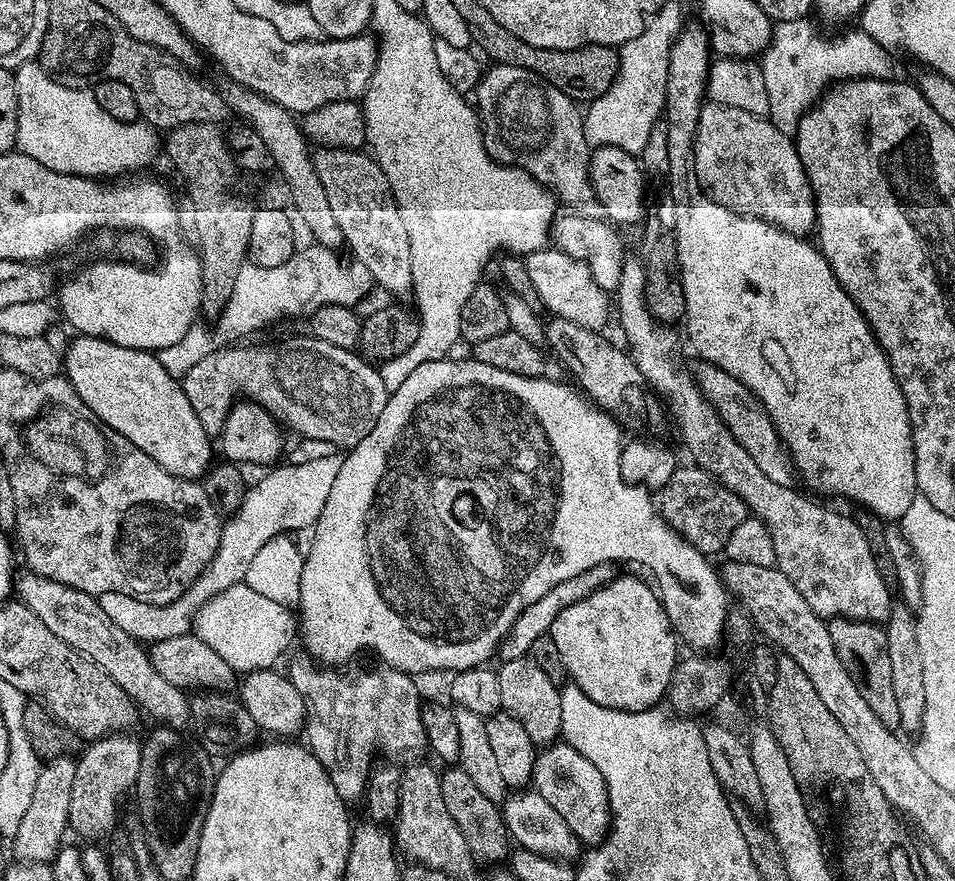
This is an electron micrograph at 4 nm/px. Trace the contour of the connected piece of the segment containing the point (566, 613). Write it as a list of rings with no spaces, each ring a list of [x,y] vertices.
[[[617,575],[616,579],[594,594],[582,598],[582,602],[566,606],[566,610],[562,610],[552,623],[550,635],[558,646],[558,654],[562,654],[565,673],[571,683],[577,684],[591,700],[598,702],[598,706],[646,711],[647,708],[657,707],[665,699],[668,685],[672,682],[678,663],[678,637],[672,631],[670,618],[666,618],[666,610],[655,587],[647,579],[644,580],[636,576]]]

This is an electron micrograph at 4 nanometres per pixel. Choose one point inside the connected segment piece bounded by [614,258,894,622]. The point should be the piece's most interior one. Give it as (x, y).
(825, 554)

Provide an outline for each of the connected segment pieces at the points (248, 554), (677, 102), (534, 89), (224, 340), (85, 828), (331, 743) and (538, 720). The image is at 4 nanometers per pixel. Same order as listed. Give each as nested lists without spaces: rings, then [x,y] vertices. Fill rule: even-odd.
[[[340,452],[329,453],[286,466],[277,465],[253,487],[251,485],[245,491],[242,506],[223,523],[214,558],[203,574],[174,602],[151,604],[121,592],[99,596],[102,610],[106,610],[110,622],[118,622],[126,634],[141,642],[186,636],[193,631],[194,619],[202,606],[238,582],[248,584],[271,601],[295,609],[300,603],[305,553],[290,537],[275,535],[311,529],[320,520],[345,457]]]
[[[693,22],[692,25],[681,27],[681,30],[676,35],[676,41],[672,44],[670,50],[670,70],[668,71],[668,77],[666,78],[666,102],[664,103],[664,111],[662,113],[662,120],[669,128],[667,131],[667,157],[669,158],[669,170],[666,175],[666,181],[668,181],[668,191],[666,196],[673,200],[675,205],[675,221],[677,226],[674,229],[674,235],[676,238],[676,249],[678,250],[678,262],[680,263],[680,280],[682,284],[682,290],[685,291],[685,314],[683,319],[688,322],[688,340],[692,343],[692,348],[701,356],[701,361],[718,366],[722,370],[726,370],[734,378],[738,378],[748,389],[755,394],[758,399],[762,402],[762,406],[766,410],[766,414],[772,416],[774,426],[778,430],[778,434],[782,438],[782,442],[788,445],[788,452],[792,455],[792,462],[794,465],[794,472],[797,477],[800,476],[813,488],[816,492],[825,492],[828,496],[845,496],[848,500],[853,500],[854,503],[860,504],[861,509],[867,510],[879,516],[881,520],[885,522],[899,522],[900,519],[906,514],[906,509],[910,507],[910,502],[914,502],[914,498],[918,495],[916,490],[916,475],[914,474],[914,446],[912,445],[912,431],[910,430],[910,418],[908,417],[908,411],[906,410],[906,398],[902,398],[902,390],[898,386],[898,382],[894,378],[894,370],[890,370],[890,362],[888,361],[888,355],[885,354],[876,341],[876,335],[872,333],[872,327],[866,322],[866,318],[862,314],[862,310],[858,310],[858,306],[854,302],[854,298],[850,298],[850,294],[846,294],[846,290],[842,290],[842,286],[838,282],[838,278],[834,274],[834,270],[830,266],[830,262],[826,262],[826,258],[821,254],[819,247],[815,243],[807,244],[809,241],[803,236],[795,236],[790,234],[786,230],[776,228],[773,224],[768,224],[765,220],[759,220],[756,216],[749,216],[742,212],[735,212],[730,210],[726,206],[722,206],[718,202],[714,202],[701,188],[698,178],[696,177],[696,171],[694,170],[694,138],[696,137],[696,123],[700,117],[700,109],[705,103],[705,84],[708,78],[708,69],[710,65],[710,45],[708,43],[708,34],[704,31],[703,27],[699,23]]]
[[[496,64],[483,73],[480,83],[476,85],[474,98],[480,128],[484,131],[484,145],[493,160],[500,164],[511,164],[513,168],[530,173],[539,184],[551,188],[553,196],[561,205],[569,204],[573,213],[596,216],[601,211],[588,169],[592,158],[584,133],[584,118],[581,109],[576,109],[579,108],[577,101],[562,94],[558,86],[546,82],[538,74],[505,64]]]
[[[315,242],[309,245],[309,248],[301,247],[297,250],[282,266],[267,268],[246,262],[242,270],[238,270],[234,290],[230,290],[226,306],[215,317],[213,324],[216,325],[213,328],[197,322],[190,326],[190,330],[186,330],[186,334],[182,334],[178,342],[174,342],[174,346],[159,349],[158,355],[166,374],[182,378],[197,362],[202,362],[206,354],[243,341],[240,340],[243,336],[258,331],[279,316],[307,317],[322,306],[331,304],[354,308],[374,285],[370,270],[366,270],[366,266],[355,259],[349,264],[343,264],[331,248],[323,248]]]
[[[127,731],[114,732],[100,740],[93,740],[84,753],[79,753],[74,770],[74,787],[70,790],[70,814],[68,823],[71,831],[80,836],[104,836],[116,828],[120,816],[120,803],[124,795],[131,793],[136,786],[140,769],[139,739],[128,736]]]
[[[307,654],[296,656],[289,662],[286,667],[286,675],[290,683],[294,686],[294,690],[298,690],[298,694],[304,696],[304,715],[306,717],[306,739],[307,747],[312,749],[312,753],[318,758],[318,762],[322,762],[322,766],[326,770],[326,774],[330,774],[330,782],[334,782],[334,790],[338,790],[338,794],[345,800],[345,802],[359,801],[363,797],[365,789],[368,787],[368,778],[374,767],[374,759],[372,755],[375,752],[385,752],[385,757],[391,758],[393,761],[412,762],[417,758],[425,755],[428,739],[426,738],[426,730],[422,726],[422,699],[420,700],[420,692],[416,689],[416,684],[411,675],[407,672],[399,672],[397,668],[391,666],[380,666],[384,668],[368,668],[365,672],[344,672],[348,670],[341,670],[336,666],[321,666],[317,661],[313,660]]]
[[[528,656],[505,660],[496,672],[500,689],[502,689],[502,709],[509,712],[522,726],[526,726],[526,734],[537,746],[547,746],[557,743],[562,726],[562,698],[557,681],[552,680]]]

